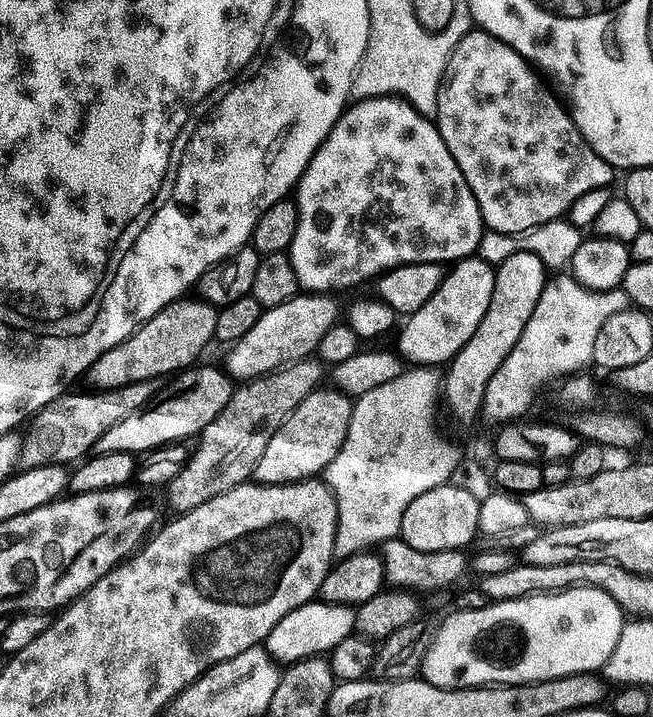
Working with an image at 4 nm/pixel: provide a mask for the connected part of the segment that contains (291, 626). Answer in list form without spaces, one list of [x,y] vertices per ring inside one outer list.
[[[323,602],[304,604],[298,610],[286,614],[286,618],[282,618],[282,622],[278,622],[274,630],[270,630],[262,647],[281,666],[327,657],[342,642],[354,636],[356,613],[357,609],[347,604],[325,604]]]

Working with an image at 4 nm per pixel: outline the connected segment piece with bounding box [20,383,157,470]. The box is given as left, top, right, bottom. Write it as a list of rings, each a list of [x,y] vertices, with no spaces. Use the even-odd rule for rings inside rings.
[[[155,383],[131,384],[125,388],[119,388],[117,392],[100,390],[95,393],[97,396],[76,396],[65,404],[57,402],[45,408],[31,421],[32,430],[24,440],[20,468],[27,470],[49,466],[69,466],[68,464],[75,465],[83,461],[95,449],[98,438],[102,438],[106,430],[118,426],[118,422],[149,407],[153,403],[152,395],[155,394],[156,388]]]

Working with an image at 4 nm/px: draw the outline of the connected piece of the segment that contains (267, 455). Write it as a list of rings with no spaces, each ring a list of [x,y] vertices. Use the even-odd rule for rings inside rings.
[[[319,388],[309,393],[305,402],[295,407],[283,425],[273,433],[269,444],[267,444],[267,448],[259,457],[252,472],[257,483],[267,486],[284,486],[309,481],[321,475],[325,468],[334,462],[336,456],[342,451],[347,434],[349,434],[349,425],[351,424],[354,404],[351,398],[340,390],[336,388],[329,389]]]

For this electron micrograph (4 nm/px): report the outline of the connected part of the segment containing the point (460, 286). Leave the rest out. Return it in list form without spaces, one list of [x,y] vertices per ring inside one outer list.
[[[479,258],[459,261],[445,275],[434,298],[430,298],[422,310],[407,317],[405,324],[408,325],[400,332],[400,356],[414,366],[444,366],[455,360],[472,341],[478,326],[482,326],[482,318],[486,318],[490,310],[495,285],[493,265]]]

